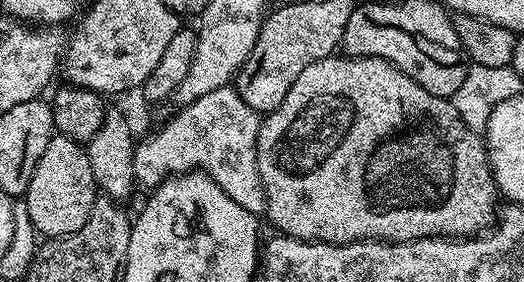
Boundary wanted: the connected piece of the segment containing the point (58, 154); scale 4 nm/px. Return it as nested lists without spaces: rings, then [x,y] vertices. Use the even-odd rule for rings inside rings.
[[[58,133],[52,135],[49,145],[45,145],[45,153],[41,153],[41,161],[37,161],[37,169],[33,169],[33,181],[29,181],[25,196],[28,221],[40,231],[40,236],[48,239],[77,233],[89,221],[96,198],[97,188],[93,169],[89,169],[86,146]]]

